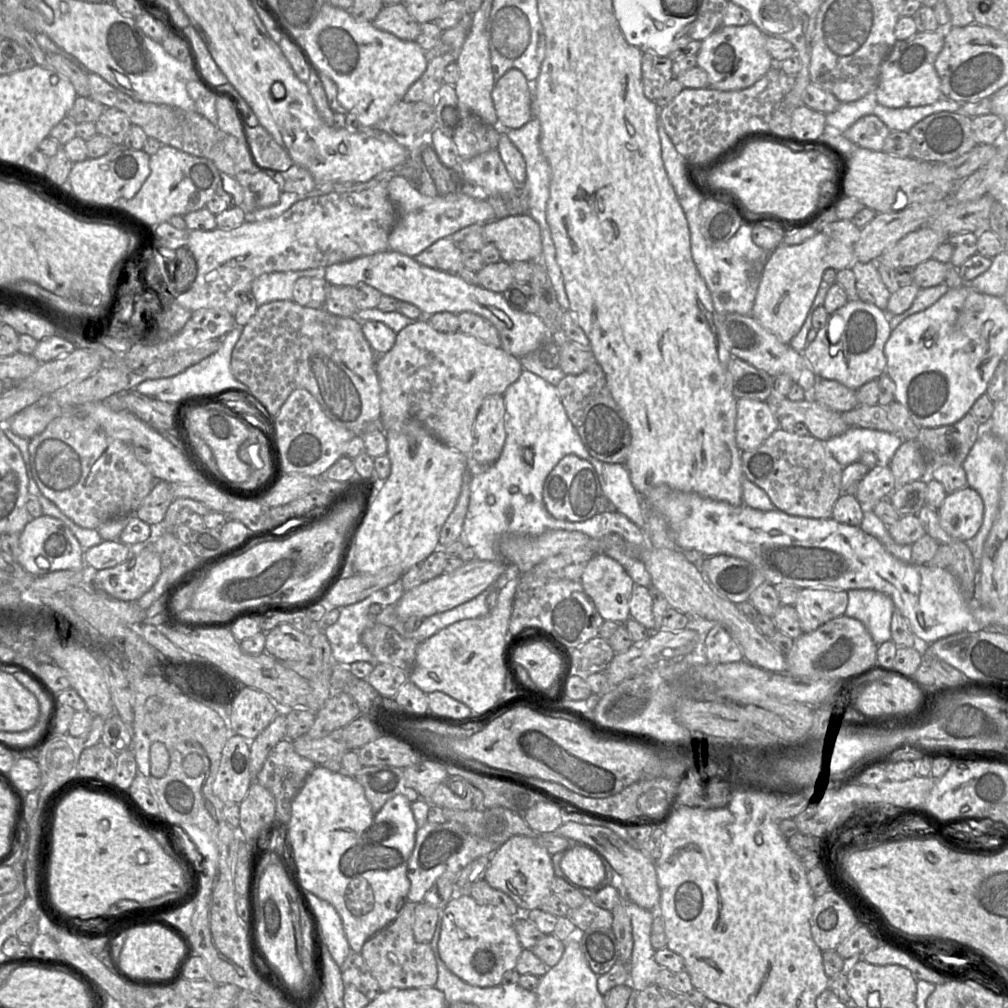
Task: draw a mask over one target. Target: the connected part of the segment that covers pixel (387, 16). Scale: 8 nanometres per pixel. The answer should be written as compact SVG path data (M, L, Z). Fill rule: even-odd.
M403 3L384 6L372 23L378 30L391 33L403 41L416 41L419 34L420 24Z

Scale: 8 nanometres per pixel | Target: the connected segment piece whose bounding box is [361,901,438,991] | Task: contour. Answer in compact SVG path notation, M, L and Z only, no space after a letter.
M407 901L397 918L362 947L361 955L382 991L433 987L437 982L438 969L430 943L419 943L414 937L415 906L416 903Z

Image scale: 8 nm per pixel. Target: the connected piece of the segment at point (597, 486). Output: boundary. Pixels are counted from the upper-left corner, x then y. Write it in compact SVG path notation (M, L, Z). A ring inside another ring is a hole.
M576 455L564 456L547 476L543 486L543 502L547 511L556 519L571 522L588 520L598 513L596 499L602 496L602 488L594 467Z

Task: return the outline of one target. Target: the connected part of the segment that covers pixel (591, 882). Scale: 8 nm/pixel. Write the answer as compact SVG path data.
M571 843L562 851L560 868L573 886L597 887L605 877L605 867L599 853L584 843Z

